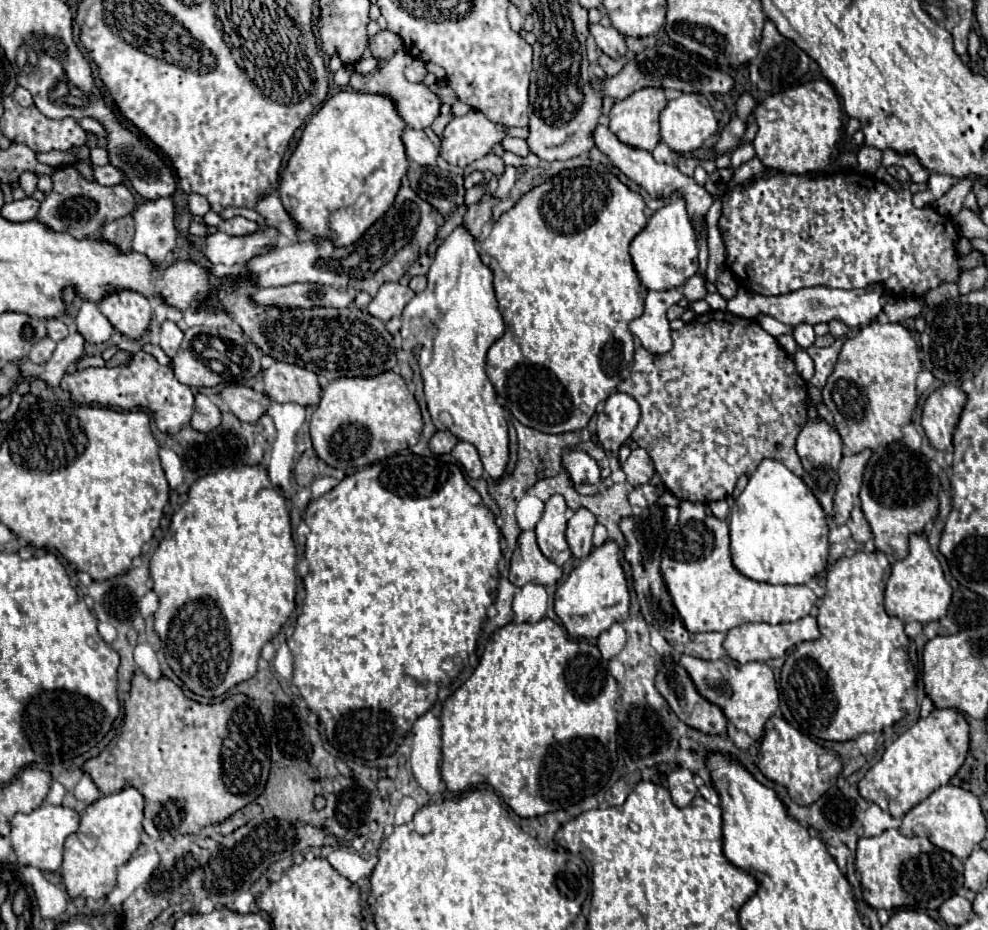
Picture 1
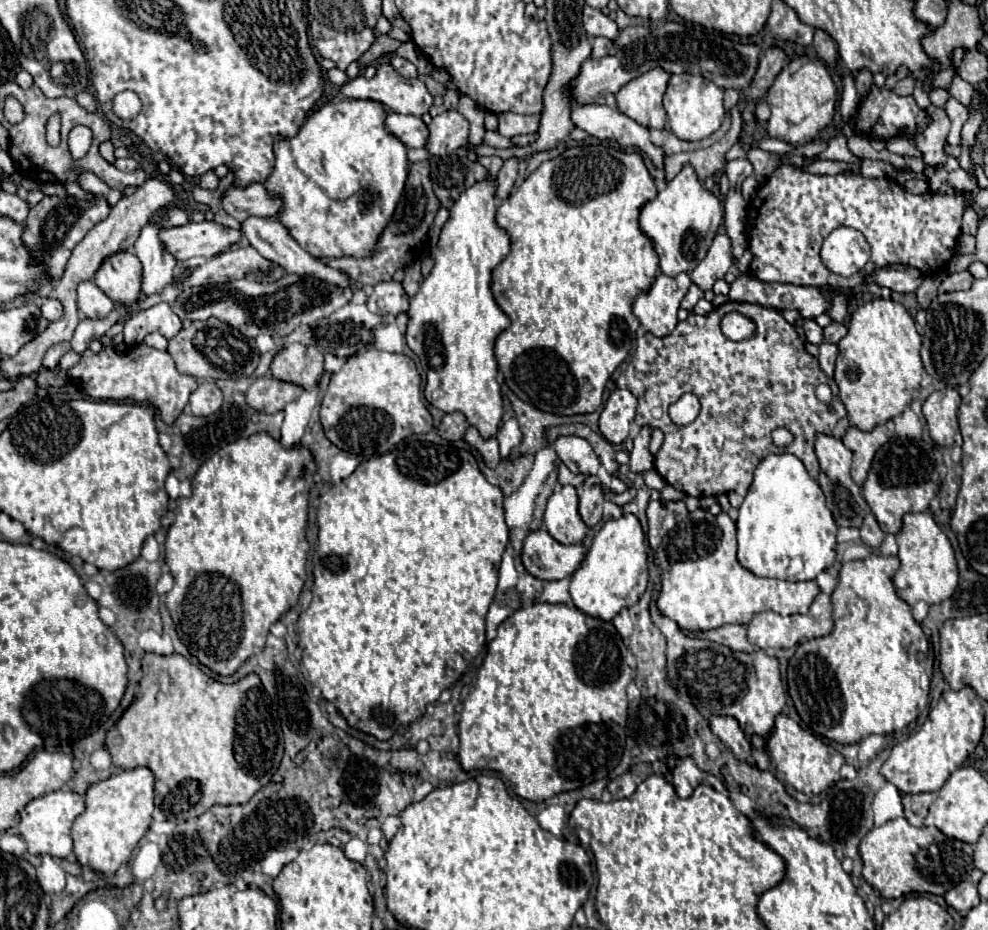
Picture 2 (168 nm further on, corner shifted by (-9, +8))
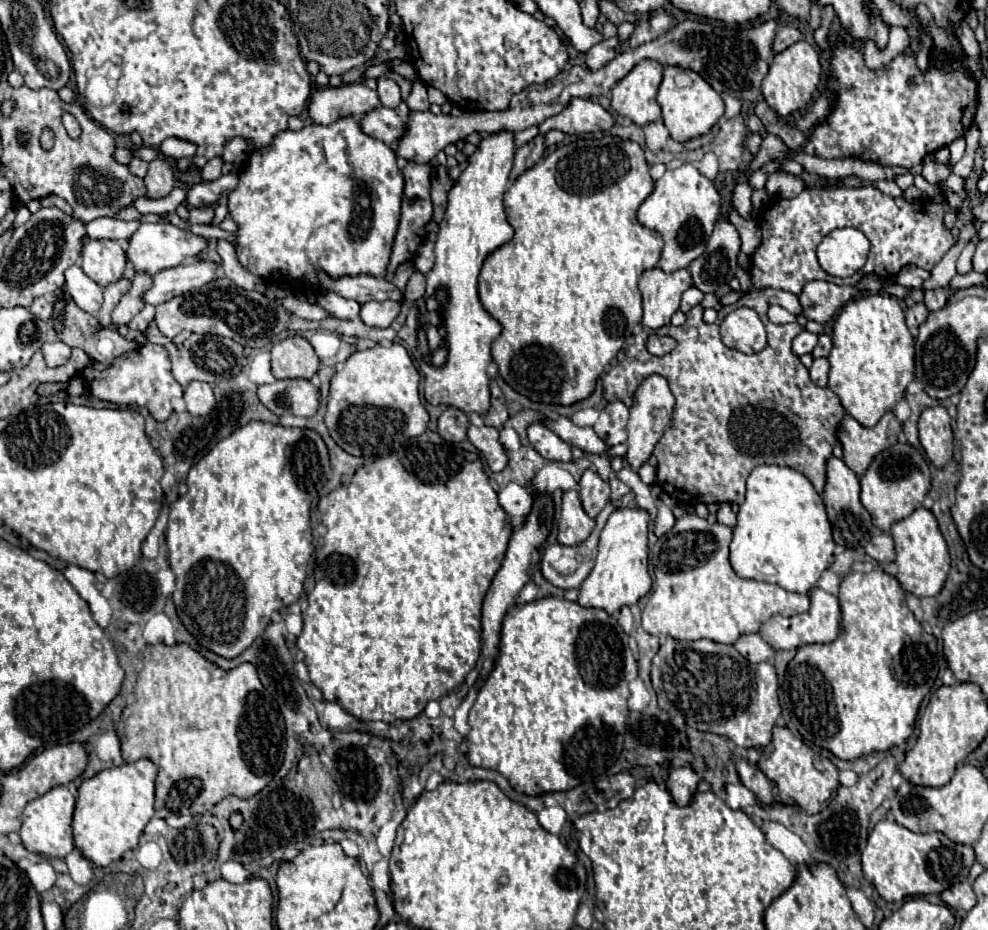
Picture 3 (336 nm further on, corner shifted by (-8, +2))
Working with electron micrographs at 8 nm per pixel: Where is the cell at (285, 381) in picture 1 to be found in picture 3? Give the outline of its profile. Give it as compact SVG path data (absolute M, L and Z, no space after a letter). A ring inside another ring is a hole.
M303 337L283 339L271 347L271 371L275 379L311 379L319 367L315 349Z

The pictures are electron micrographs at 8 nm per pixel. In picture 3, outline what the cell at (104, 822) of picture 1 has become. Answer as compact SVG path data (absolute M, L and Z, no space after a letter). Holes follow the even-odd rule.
M141 759L111 767L81 783L73 815L73 839L85 859L93 861L97 867L109 867L113 861L121 859L125 851L139 845L139 837L153 817L155 777L155 765L149 759Z

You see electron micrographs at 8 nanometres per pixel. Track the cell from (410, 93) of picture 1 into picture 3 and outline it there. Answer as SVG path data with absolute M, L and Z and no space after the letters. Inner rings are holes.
M351 83L341 87L319 89L311 97L307 113L313 123L329 125L345 115L361 119L379 105L381 101L375 89L369 89L365 83Z

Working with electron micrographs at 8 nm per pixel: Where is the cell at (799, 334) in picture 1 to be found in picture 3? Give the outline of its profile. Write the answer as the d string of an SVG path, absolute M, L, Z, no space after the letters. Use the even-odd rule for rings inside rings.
M803 329L795 339L793 339L793 351L795 351L795 355L805 355L805 353L811 353L813 349L815 349L815 345L817 345L817 335L813 335L813 333L809 333L807 329Z

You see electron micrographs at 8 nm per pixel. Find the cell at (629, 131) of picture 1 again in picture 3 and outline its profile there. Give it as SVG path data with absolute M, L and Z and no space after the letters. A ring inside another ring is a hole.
M641 61L641 65L635 65L629 77L621 79L613 87L611 107L639 127L655 123L661 119L661 107L655 99L661 81L663 67L657 65L657 61Z

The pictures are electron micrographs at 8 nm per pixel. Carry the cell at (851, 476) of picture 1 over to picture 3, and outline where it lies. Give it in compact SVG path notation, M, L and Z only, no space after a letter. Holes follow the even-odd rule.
M885 413L871 429L861 427L851 415L845 415L837 431L843 445L843 461L857 473L857 477L861 477L873 457L897 441L899 431L901 427L893 413Z

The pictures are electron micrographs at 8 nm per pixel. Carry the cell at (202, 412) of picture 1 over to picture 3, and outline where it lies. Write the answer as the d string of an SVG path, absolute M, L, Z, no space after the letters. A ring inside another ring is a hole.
M193 381L185 387L185 401L187 401L187 411L195 417L203 417L209 415L213 405L215 405L215 395L209 383L201 383L201 381Z

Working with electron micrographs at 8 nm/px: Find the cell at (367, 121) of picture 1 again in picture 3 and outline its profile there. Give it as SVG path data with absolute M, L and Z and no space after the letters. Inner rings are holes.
M341 117L331 125L305 125L299 131L281 131L277 133L277 137L273 139L271 147L265 149L255 149L249 159L245 169L241 169L239 173L239 185L237 189L229 195L229 215L237 221L239 231L237 231L237 255L239 261L245 269L249 269L251 273L269 279L275 273L281 275L289 275L283 277L285 283L289 283L295 289L303 289L311 285L311 267L313 269L323 269L329 277L341 277L341 275L373 275L373 277L383 277L387 263L389 263L389 253L391 253L391 245L393 245L393 237L397 233L397 223L399 223L399 209L401 209L401 197L403 197L403 173L397 165L397 157L393 153L393 149L389 145L385 145L383 141L377 141L373 137L369 137L367 133L363 133L363 129L359 127L357 119L353 117Z

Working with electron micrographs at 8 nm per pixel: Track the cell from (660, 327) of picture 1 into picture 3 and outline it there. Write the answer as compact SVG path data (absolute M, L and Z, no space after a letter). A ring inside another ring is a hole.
M661 269L645 271L639 279L639 291L643 295L643 327L661 329L671 323L673 313L679 309L679 301L685 289L693 285L687 269L677 273L663 273Z

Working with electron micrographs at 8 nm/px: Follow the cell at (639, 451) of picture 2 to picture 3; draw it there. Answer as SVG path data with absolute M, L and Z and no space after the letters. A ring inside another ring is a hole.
M651 375L643 385L639 385L627 423L627 463L633 471L639 471L639 467L647 463L653 447L663 435L661 427L655 425L661 407L673 407L673 395L661 375Z

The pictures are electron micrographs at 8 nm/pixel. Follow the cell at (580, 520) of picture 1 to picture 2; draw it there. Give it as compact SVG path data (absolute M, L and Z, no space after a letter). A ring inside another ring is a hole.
M588 475L580 491L580 515L588 527L594 527L602 519L604 491L598 475Z

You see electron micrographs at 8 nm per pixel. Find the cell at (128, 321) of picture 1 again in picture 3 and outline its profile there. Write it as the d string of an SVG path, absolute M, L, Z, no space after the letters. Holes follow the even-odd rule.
M85 239L83 245L83 271L101 287L119 281L125 277L127 269L127 255L125 249L111 239Z

